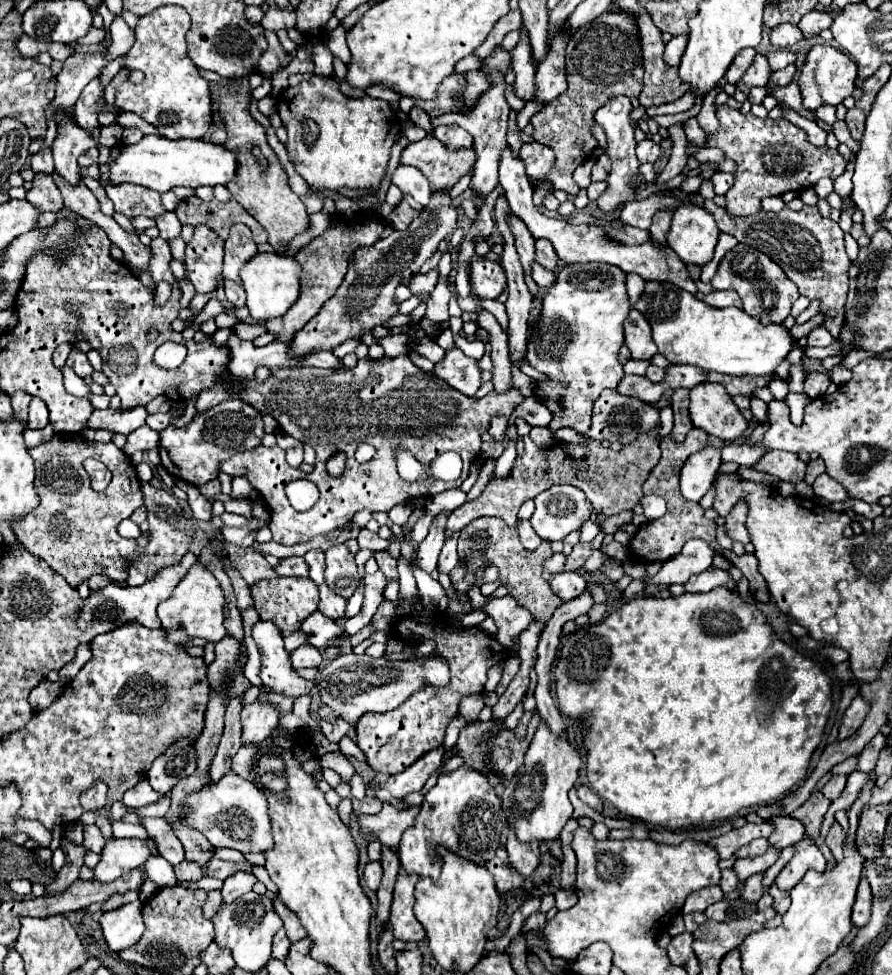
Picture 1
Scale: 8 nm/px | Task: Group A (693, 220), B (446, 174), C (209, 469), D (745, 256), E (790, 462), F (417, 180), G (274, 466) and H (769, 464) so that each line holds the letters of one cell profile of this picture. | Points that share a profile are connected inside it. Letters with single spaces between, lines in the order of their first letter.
A
B
C
D
E H
F
G

